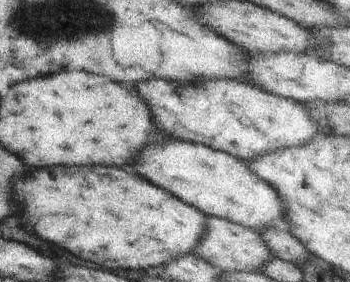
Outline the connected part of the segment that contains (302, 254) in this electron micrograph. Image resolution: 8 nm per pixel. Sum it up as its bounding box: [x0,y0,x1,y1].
[260,220,315,264]

